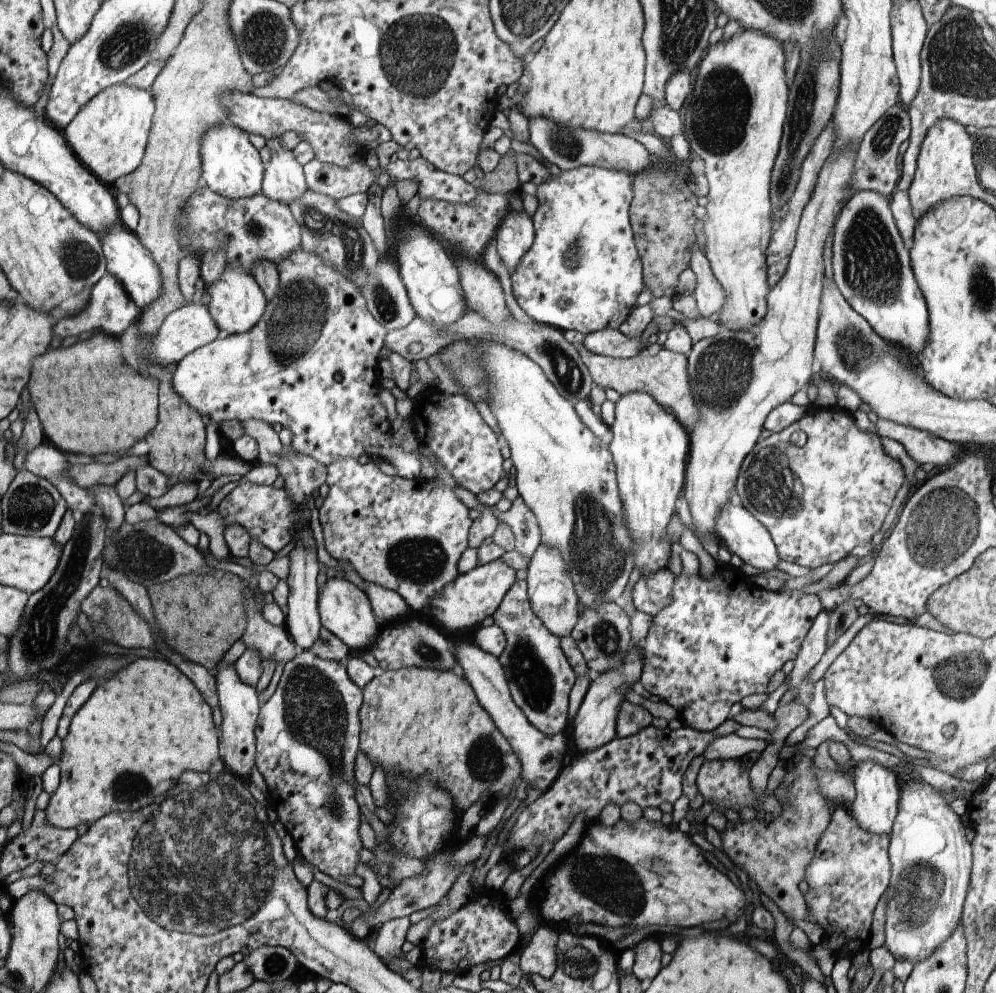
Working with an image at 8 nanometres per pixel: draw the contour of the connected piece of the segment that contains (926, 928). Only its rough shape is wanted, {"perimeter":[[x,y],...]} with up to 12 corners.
{"perimeter":[[928,783],[901,786],[885,945],[915,965],[961,920],[973,848]]}

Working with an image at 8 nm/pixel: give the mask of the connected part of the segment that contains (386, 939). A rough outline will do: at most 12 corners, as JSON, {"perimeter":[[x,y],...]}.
{"perimeter":[[409,917],[378,928],[373,951],[382,960],[402,957]]}

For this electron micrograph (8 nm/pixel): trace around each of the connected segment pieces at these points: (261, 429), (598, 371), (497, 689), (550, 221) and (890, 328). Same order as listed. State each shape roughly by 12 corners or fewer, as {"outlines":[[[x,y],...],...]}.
{"outlines":[[[243,420],[245,434],[260,446],[257,463],[275,466],[283,445],[272,425]],[[577,349],[596,385],[650,393],[686,428],[699,412],[686,355],[629,359]],[[470,639],[463,676],[517,752],[522,780],[548,790],[569,734],[549,737],[512,700],[503,666]],[[634,176],[537,186],[510,274],[532,321],[617,329],[645,286]],[[854,193],[831,239],[842,296],[918,358],[929,312],[889,198]]]}

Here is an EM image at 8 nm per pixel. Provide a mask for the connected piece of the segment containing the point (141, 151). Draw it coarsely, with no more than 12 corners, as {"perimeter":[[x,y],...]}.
{"perimeter":[[118,83],[63,131],[106,184],[137,170],[156,114],[151,88]]}

